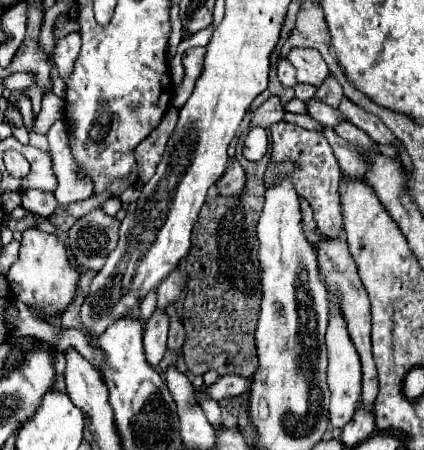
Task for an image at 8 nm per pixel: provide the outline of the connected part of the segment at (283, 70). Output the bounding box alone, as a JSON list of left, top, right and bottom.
[278,58,296,86]

